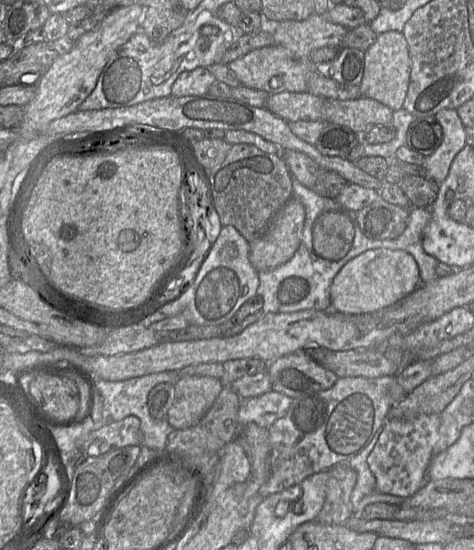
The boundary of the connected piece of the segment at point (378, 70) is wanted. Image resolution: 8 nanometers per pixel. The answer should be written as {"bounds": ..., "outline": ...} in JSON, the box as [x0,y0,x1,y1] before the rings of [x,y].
{"bounds":[360,31,411,111],"outline":[[[387,31],[379,34],[365,51],[364,74],[360,84],[361,97],[379,101],[393,111],[403,108],[411,74],[408,43],[402,32]]]}

